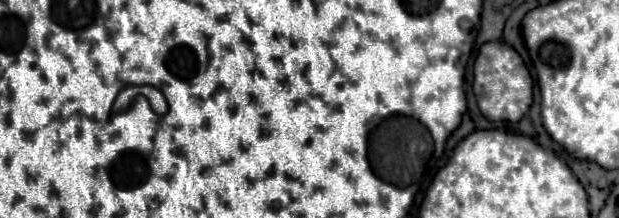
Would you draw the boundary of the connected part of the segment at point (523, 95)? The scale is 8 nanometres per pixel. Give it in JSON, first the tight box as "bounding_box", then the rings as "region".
{"bounding_box":[473,41,533,123],"region":[[[503,41],[485,43],[479,49],[479,55],[475,61],[473,91],[477,97],[479,111],[489,121],[517,123],[517,121],[521,121],[521,117],[529,111],[529,107],[533,103],[533,79],[525,67],[523,59],[519,57],[519,53]]]}

